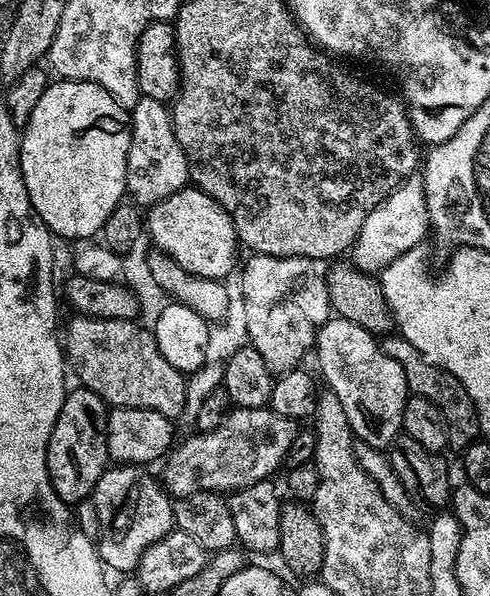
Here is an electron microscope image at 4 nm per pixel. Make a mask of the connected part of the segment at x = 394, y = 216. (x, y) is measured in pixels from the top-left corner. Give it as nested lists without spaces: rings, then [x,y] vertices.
[[[409,177],[400,186],[395,187],[374,209],[370,209],[366,221],[362,221],[356,242],[350,248],[351,262],[357,271],[378,273],[402,253],[417,250],[421,246],[424,234],[429,234],[429,231],[424,180],[420,177]]]

